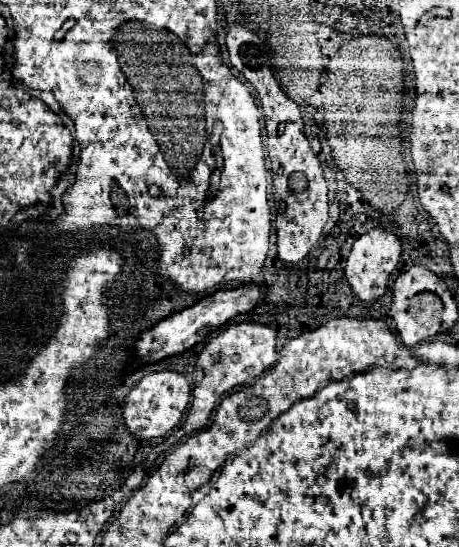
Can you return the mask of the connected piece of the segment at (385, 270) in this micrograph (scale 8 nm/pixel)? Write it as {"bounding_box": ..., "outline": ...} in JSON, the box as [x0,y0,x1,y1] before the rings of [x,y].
{"bounding_box":[344,229,402,305],"outline":[[[374,229],[370,233],[358,237],[354,241],[354,247],[352,247],[350,257],[346,261],[346,267],[344,267],[344,277],[346,277],[346,283],[348,283],[350,291],[366,305],[370,305],[372,301],[382,297],[388,289],[388,279],[398,265],[400,253],[402,253],[400,239],[392,233],[382,231],[382,229]]]}

